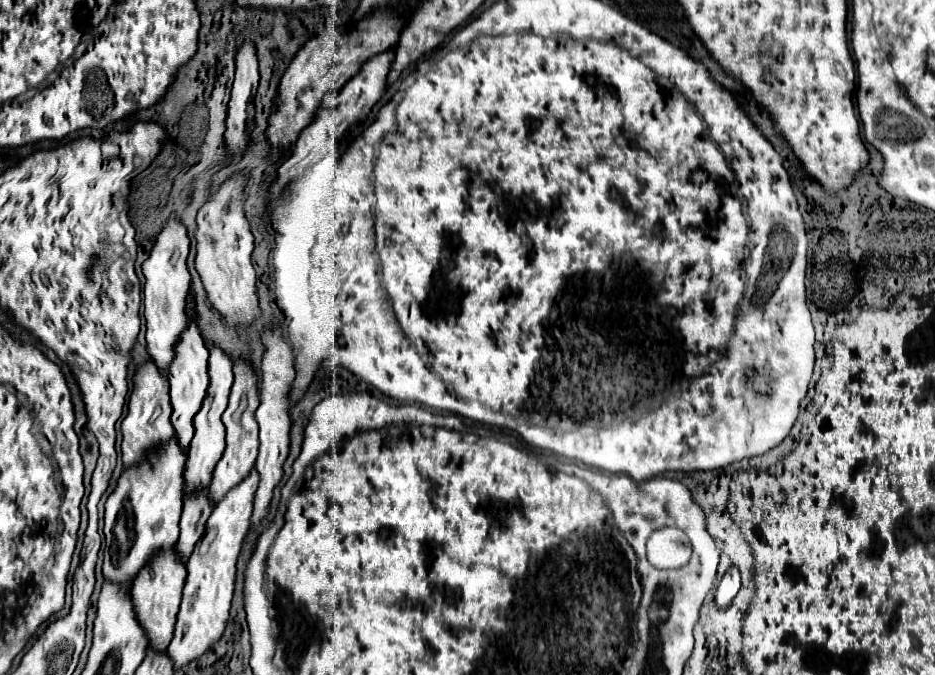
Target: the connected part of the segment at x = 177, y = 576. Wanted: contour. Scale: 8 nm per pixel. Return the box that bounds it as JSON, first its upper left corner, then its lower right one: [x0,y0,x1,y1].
[131,549,185,653]

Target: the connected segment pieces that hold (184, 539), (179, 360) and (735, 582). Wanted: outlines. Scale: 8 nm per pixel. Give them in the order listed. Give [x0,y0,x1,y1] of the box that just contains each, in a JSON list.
[[177,489,211,563],[169,321,209,451],[715,565,741,607]]

